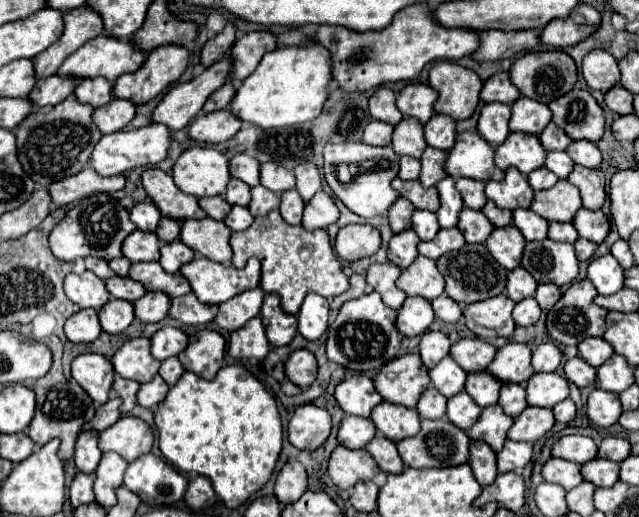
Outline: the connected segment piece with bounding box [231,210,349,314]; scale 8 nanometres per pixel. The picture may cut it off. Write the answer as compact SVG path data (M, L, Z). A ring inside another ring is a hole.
M277 210L257 216L245 232L233 232L231 248L231 262L235 268L244 267L251 256L259 258L263 292L275 292L281 298L281 308L289 314L299 312L299 306L309 292L333 298L349 288L349 280L341 270L341 262L333 254L329 234L325 230L305 230L303 226L291 226Z

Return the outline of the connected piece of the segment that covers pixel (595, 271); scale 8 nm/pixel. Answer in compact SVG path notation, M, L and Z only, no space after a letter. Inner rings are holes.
M611 254L595 258L587 268L587 280L599 294L615 294L623 288L623 268Z

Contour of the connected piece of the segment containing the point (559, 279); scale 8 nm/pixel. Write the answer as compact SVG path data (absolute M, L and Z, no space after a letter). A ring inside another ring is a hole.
M539 240L527 242L523 250L521 266L539 282L539 284L571 284L579 272L579 260L575 256L573 244Z

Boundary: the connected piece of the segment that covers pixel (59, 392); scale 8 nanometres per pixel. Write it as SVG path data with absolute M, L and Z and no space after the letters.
M75 380L55 384L49 390L35 388L35 394L37 394L37 408L35 408L35 416L33 416L33 420L29 424L29 430L27 430L29 438L37 446L43 446L51 438L59 438L61 446L59 446L57 454L59 454L61 460L69 460L73 456L73 444L75 444L77 434L81 432L83 424L89 422L93 418L93 414L95 414L93 400L87 396L87 392Z

